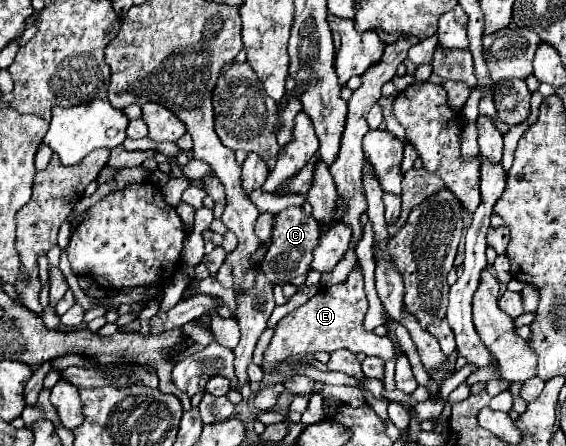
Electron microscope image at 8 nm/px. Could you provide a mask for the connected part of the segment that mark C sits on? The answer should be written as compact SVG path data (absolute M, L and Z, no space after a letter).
M288 207L284 211L280 211L276 215L276 225L274 225L274 233L272 233L272 245L264 257L262 263L262 271L266 273L268 281L276 283L288 283L290 279L298 277L298 275L306 275L310 271L310 263L312 263L312 251L318 245L322 231L320 225L314 217L306 215L304 209L300 207Z

